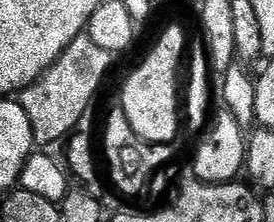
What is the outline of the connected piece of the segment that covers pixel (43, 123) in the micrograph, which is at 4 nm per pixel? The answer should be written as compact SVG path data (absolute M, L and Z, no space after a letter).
M81 34L67 46L67 52L36 83L30 83L18 92L17 101L29 117L29 125L33 129L36 144L55 143L63 138L66 140L79 124L84 122L86 115L83 114L90 109L91 102L94 101L95 94L103 83L103 78L111 71L111 59L113 59L112 52L101 49L101 45L93 45L88 35Z

